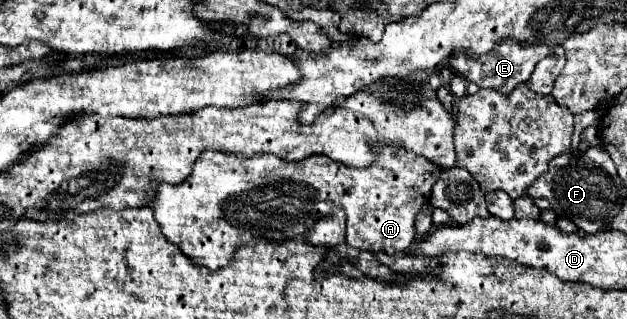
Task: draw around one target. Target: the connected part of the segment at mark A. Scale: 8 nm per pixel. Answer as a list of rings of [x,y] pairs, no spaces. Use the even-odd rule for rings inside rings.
[[[380,143],[378,159],[366,167],[348,167],[340,161],[332,161],[328,157],[310,155],[302,161],[286,161],[276,157],[274,153],[258,153],[256,157],[244,159],[236,153],[212,151],[206,149],[194,163],[194,169],[186,181],[180,185],[160,185],[156,201],[152,209],[156,211],[156,221],[164,233],[164,237],[176,245],[186,257],[194,259],[196,265],[204,265],[208,269],[220,269],[228,265],[236,245],[248,245],[248,241],[284,241],[294,235],[304,235],[310,225],[314,225],[316,217],[332,211],[334,207],[344,209],[348,235],[346,243],[356,249],[384,251],[386,255],[404,253],[414,241],[414,217],[422,209],[424,203],[430,201],[432,185],[436,177],[440,177],[440,167],[432,165],[428,159],[416,155],[406,149],[396,149]],[[276,185],[300,185],[304,189],[304,209],[300,209],[300,217],[296,217],[296,225],[280,225],[280,233],[276,233],[276,213],[272,213],[272,205],[268,205],[268,193],[276,189]]]

